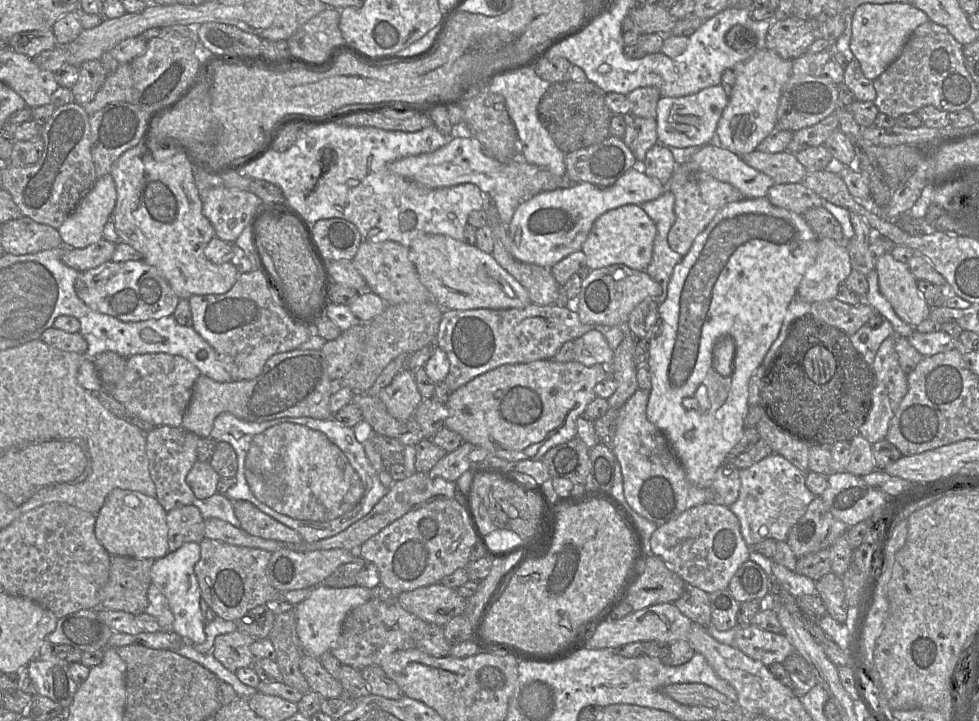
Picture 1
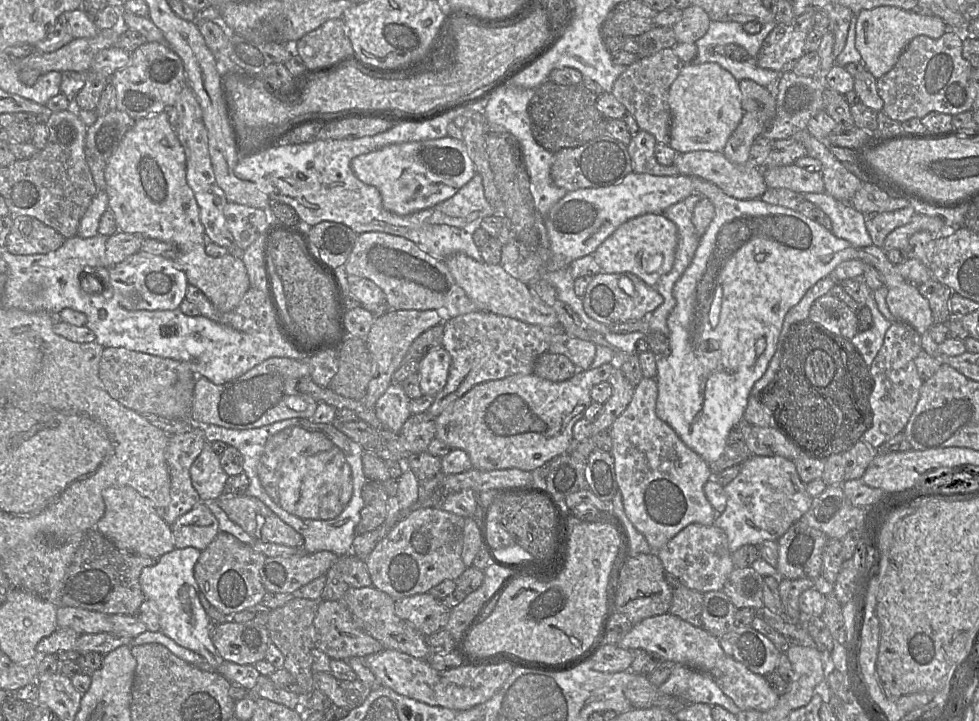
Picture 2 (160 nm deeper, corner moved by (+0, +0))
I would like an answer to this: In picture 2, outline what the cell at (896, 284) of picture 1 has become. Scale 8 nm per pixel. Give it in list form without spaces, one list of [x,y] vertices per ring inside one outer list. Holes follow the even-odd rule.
[[[693,177],[693,187],[696,192],[695,194],[708,198],[714,204],[715,215],[708,229],[701,236],[699,245],[690,265],[673,287],[673,295],[676,300],[676,304],[667,318],[671,354],[667,358],[656,359],[657,375],[655,379],[658,386],[656,415],[677,433],[686,446],[696,452],[707,463],[712,463],[722,456],[728,447],[728,436],[731,429],[744,419],[744,413],[747,408],[751,390],[754,384],[765,374],[776,351],[778,338],[780,336],[787,312],[793,306],[798,304],[810,287],[812,287],[817,281],[829,276],[834,268],[841,262],[851,259],[860,259],[864,263],[872,265],[878,270],[883,277],[883,284],[888,289],[886,296],[888,308],[897,321],[910,325],[920,335],[928,331],[934,324],[929,301],[919,292],[918,286],[903,278],[896,271],[896,265],[889,260],[887,252],[885,252],[882,247],[878,247],[874,244],[863,248],[854,247],[847,240],[836,237],[830,230],[804,216],[796,209],[772,205],[762,201],[760,198],[748,200],[736,199],[726,194],[714,183],[703,178]]]

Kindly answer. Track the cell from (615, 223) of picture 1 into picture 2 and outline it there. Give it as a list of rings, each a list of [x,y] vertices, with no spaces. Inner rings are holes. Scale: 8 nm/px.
[[[643,214],[620,225],[592,254],[603,273],[629,272],[654,287],[662,276],[671,271],[678,246],[678,228],[664,214]]]

